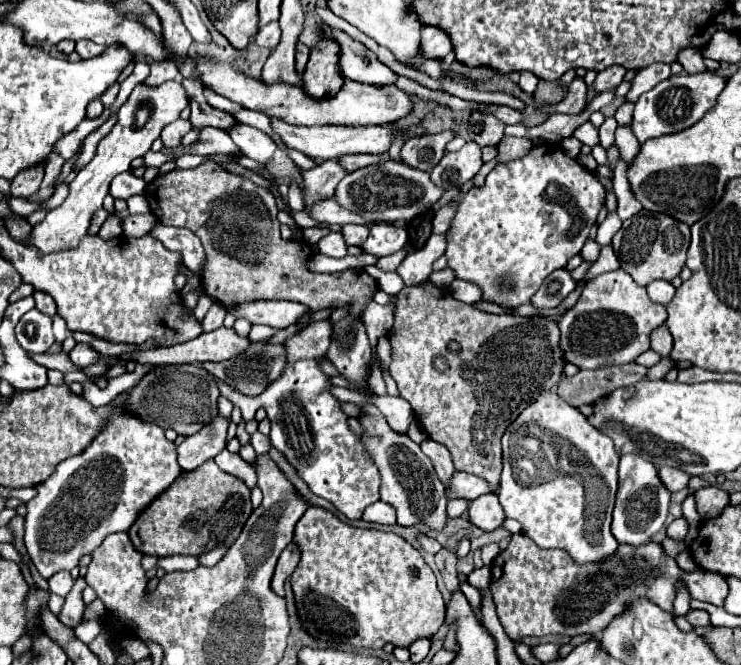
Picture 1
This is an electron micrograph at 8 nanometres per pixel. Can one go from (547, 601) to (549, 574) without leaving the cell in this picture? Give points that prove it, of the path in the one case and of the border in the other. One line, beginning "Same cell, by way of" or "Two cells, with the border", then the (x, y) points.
Same cell, by way of (552, 588)

